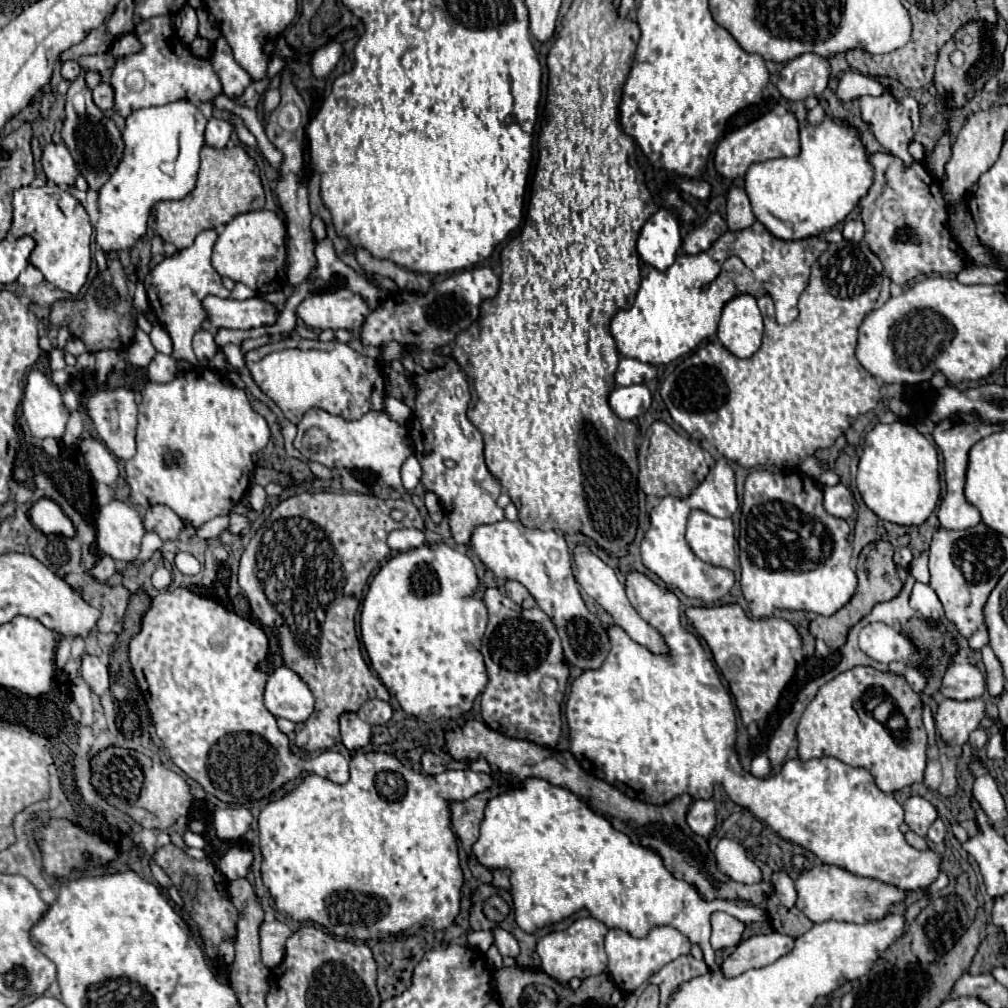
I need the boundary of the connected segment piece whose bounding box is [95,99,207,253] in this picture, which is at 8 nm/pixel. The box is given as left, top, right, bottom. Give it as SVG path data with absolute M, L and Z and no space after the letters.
M179 99L175 103L167 103L167 105L161 105L161 107L145 107L145 109L137 109L133 111L129 117L127 117L127 125L125 125L125 131L123 131L123 139L125 139L125 159L121 161L121 165L117 167L117 171L111 175L111 179L105 183L105 187L101 187L101 193L99 193L99 219L97 219L97 225L95 225L95 241L97 245L105 251L105 253L113 253L113 251L125 251L125 249L131 249L135 245L135 241L139 237L145 235L145 229L147 229L147 217L151 213L151 207L157 205L159 201L177 201L177 199L183 199L185 195L189 195L195 187L195 181L197 181L197 171L199 171L199 151L205 143L203 139L203 133L205 133L205 125L207 125L207 119L203 117L203 113L199 111L197 105L189 103L187 99Z

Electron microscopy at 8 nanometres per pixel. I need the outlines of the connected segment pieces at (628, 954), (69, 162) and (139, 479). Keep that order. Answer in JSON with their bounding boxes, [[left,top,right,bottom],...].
[[605,927,691,993],[41,143,77,187],[125,369,269,527]]

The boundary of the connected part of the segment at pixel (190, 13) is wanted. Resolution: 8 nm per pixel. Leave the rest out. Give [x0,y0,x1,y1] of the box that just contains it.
[177,5,197,45]

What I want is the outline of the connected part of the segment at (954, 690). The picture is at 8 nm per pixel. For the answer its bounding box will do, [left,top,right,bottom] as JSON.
[941,663,985,701]

